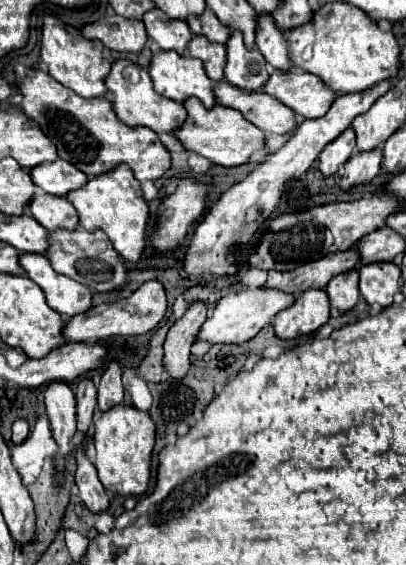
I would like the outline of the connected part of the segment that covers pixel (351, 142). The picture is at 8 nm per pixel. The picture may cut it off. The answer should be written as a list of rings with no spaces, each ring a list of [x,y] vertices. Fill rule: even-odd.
[[[348,128],[322,150],[322,154],[318,158],[318,170],[326,178],[334,176],[352,158],[354,152],[356,152],[356,136],[354,136],[354,130]]]

